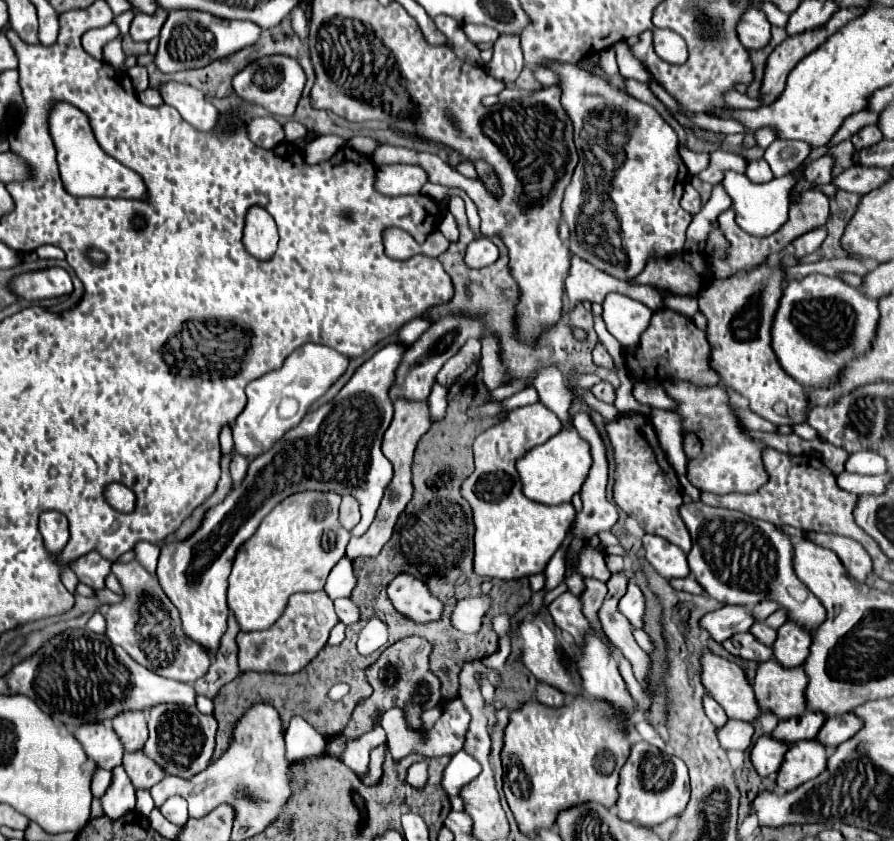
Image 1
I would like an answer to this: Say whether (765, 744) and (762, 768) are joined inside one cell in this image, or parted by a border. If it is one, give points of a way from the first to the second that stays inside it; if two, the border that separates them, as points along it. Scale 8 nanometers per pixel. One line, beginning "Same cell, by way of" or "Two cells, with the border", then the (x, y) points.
Same cell, by way of (761, 756)

